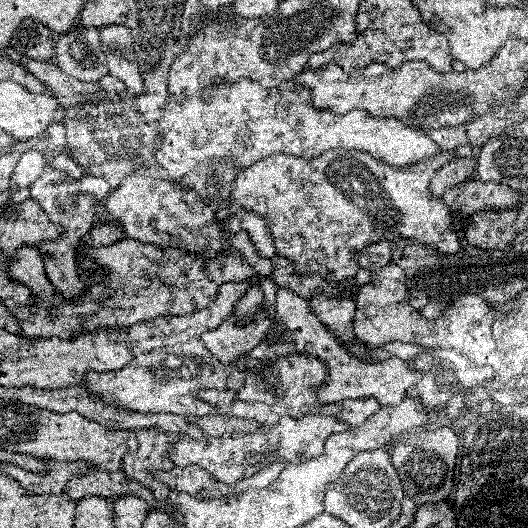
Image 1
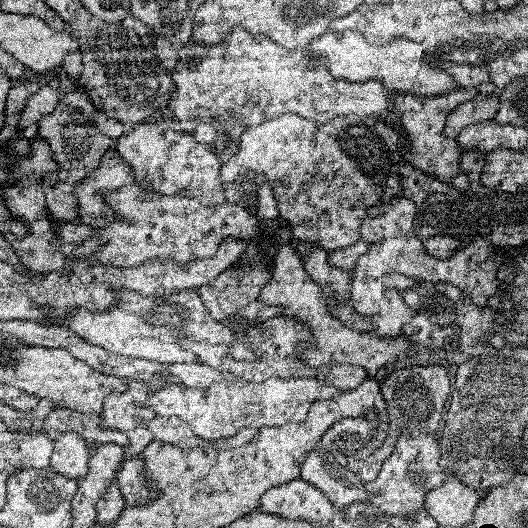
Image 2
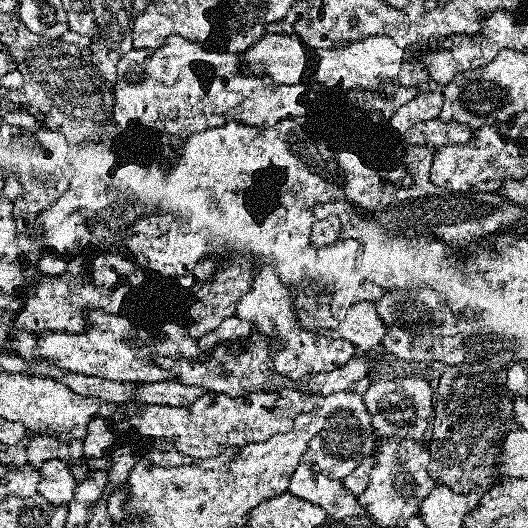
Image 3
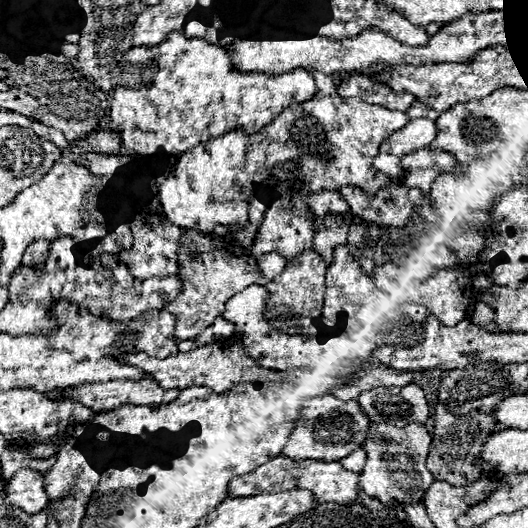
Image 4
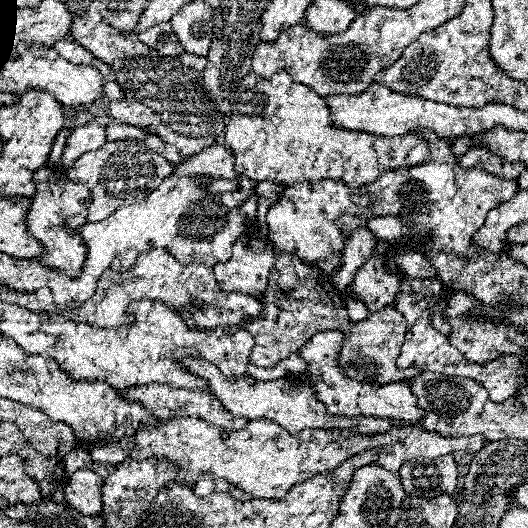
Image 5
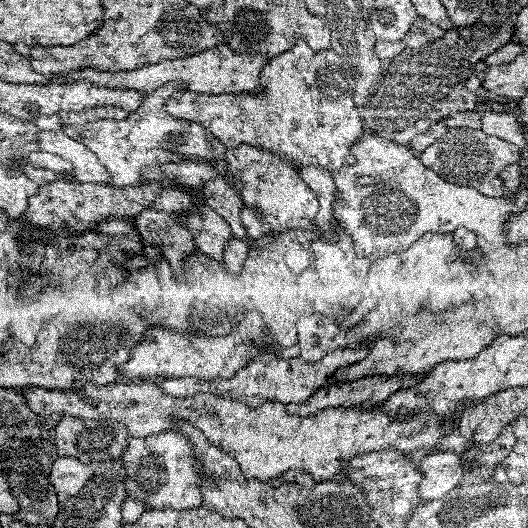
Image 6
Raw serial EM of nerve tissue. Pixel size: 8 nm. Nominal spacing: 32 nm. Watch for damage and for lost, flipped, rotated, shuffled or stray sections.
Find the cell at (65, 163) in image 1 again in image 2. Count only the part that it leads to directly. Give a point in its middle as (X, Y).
(77, 100)

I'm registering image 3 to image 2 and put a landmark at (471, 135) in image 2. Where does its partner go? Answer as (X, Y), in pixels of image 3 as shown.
(416, 135)

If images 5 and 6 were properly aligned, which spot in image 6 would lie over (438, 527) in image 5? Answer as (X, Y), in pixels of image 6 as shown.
(70, 492)

